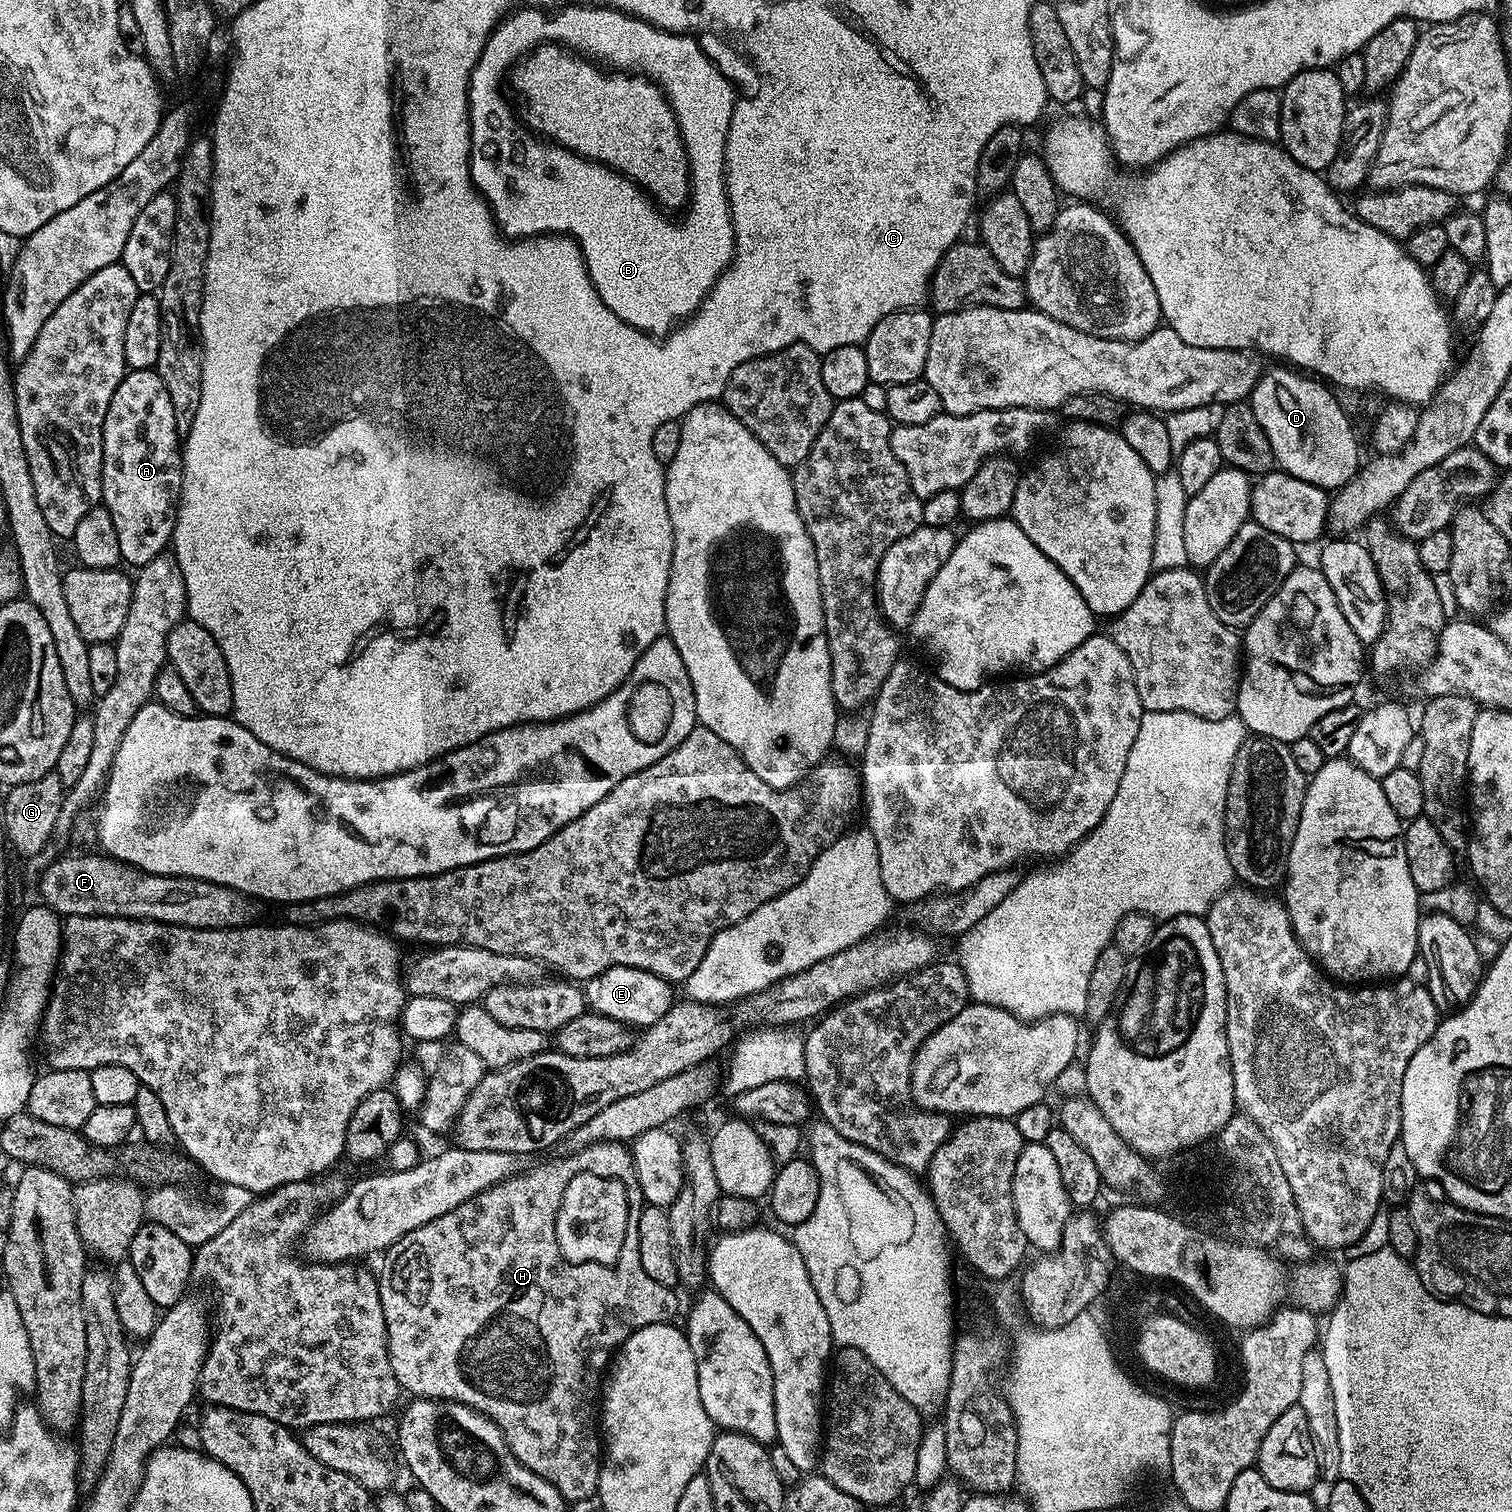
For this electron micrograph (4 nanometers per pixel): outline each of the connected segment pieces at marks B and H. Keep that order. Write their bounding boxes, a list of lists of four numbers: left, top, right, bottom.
[[468,2,738,338],[378,1140,680,1501]]

